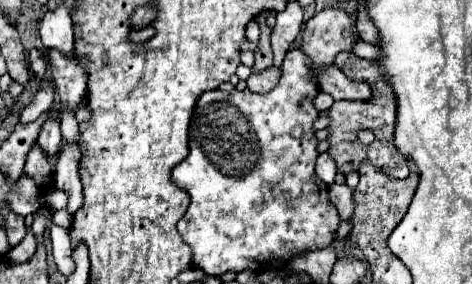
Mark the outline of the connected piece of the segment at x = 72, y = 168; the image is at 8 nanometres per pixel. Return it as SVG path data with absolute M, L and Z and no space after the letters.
M62 143L62 155L60 155L60 163L56 165L56 183L54 185L60 191L68 193L66 211L70 215L74 215L84 203L82 183L78 177L78 163L80 163L80 151L76 151L76 147L68 147L68 143Z

